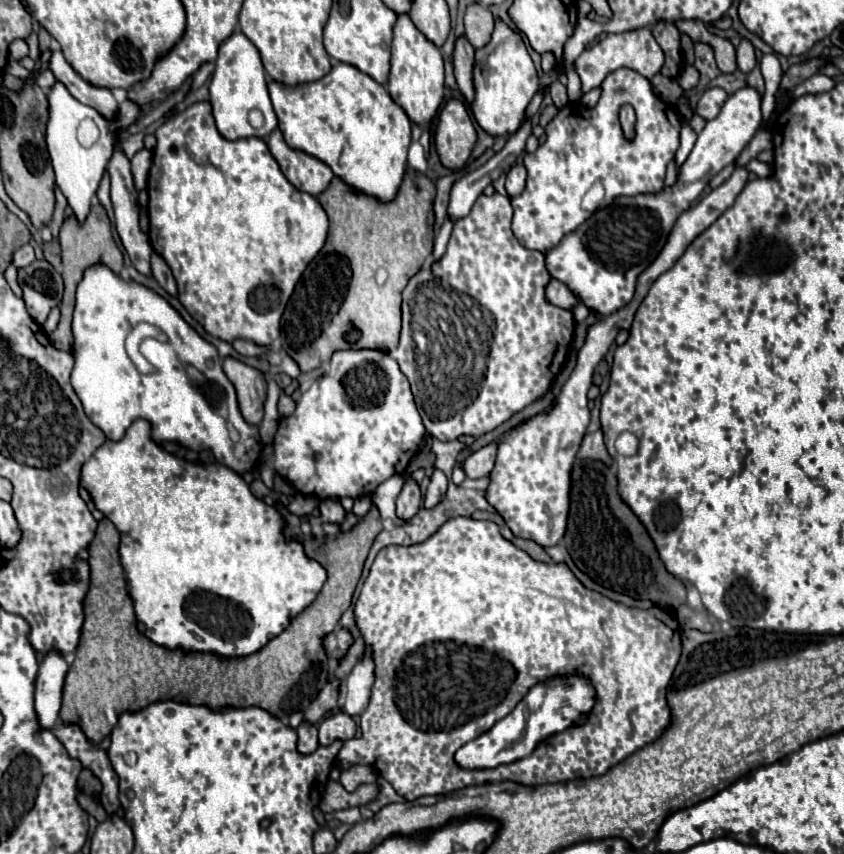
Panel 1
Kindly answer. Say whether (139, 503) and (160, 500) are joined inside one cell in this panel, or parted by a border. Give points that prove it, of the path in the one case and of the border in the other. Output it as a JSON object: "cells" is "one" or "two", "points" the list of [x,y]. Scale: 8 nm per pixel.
{"cells":"one","points":[[155,500]]}

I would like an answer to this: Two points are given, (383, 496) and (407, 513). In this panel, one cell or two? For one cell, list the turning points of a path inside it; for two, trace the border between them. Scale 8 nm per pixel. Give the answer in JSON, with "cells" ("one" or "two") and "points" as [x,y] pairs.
{"cells":"two","points":[[403,474],[405,477],[404,488],[400,491],[395,506],[396,515],[405,522]]}

